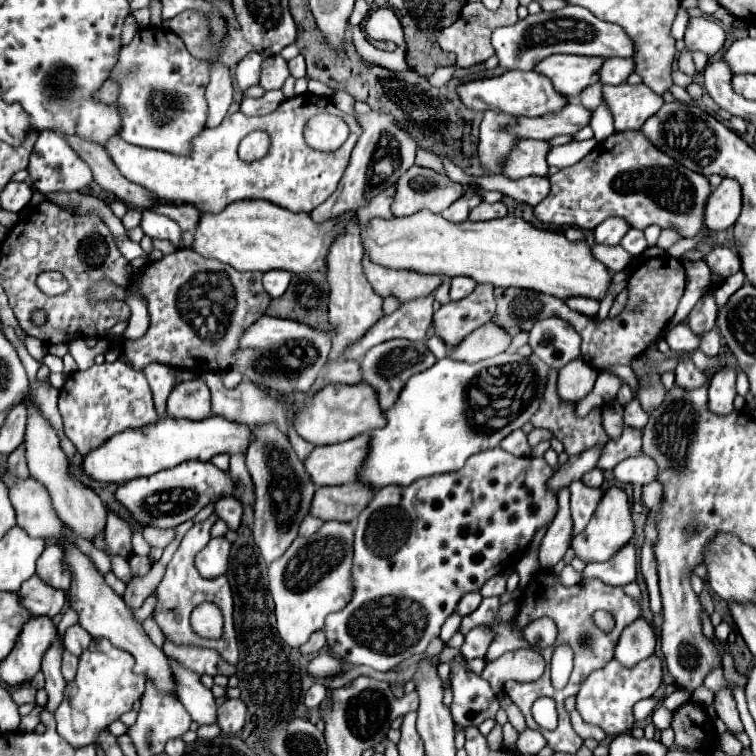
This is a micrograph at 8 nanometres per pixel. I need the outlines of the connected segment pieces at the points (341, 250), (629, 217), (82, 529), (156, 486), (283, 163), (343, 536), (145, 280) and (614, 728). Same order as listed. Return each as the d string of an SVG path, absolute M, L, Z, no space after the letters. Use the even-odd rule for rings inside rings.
M350 221L346 225L346 233L340 235L328 255L328 265L324 269L328 283L330 283L330 305L328 305L328 317L334 323L334 339L332 339L332 351L328 355L330 361L338 361L342 359L340 353L354 343L356 339L360 339L380 317L384 317L382 311L382 299L380 295L376 295L368 283L368 279L364 277L362 271L362 257L364 257L364 249L362 249L362 241L360 241L360 229L354 221Z
M616 131L590 151L582 161L572 167L560 169L556 175L550 175L550 193L548 197L534 207L534 217L552 227L580 227L596 229L606 217L622 217L634 229L646 229L648 225L660 225L678 231L682 237L692 237L704 229L704 203L710 195L710 183L704 175L694 173L666 153L658 151L642 131Z
M26 397L28 403L28 425L26 425L26 459L30 467L30 475L38 479L50 493L52 505L58 511L60 519L82 539L88 539L94 543L94 539L104 531L106 527L106 517L108 509L104 507L102 499L82 483L78 483L70 473L68 473L68 459L64 451L60 449L58 435L56 431L46 423L46 419L40 415L36 407L30 405L30 399Z
M186 461L176 465L174 469L164 469L148 477L138 477L134 481L126 481L116 489L116 501L124 505L132 519L142 527L156 525L160 529L178 527L180 523L192 519L204 505L216 501L226 495L234 495L234 483L228 473L214 467L210 461Z
M312 93L296 95L286 99L272 115L264 117L248 117L244 113L226 115L226 119L212 129L202 131L192 145L190 155L178 157L166 151L142 149L134 147L120 137L112 137L106 145L108 155L120 169L120 173L146 187L154 195L172 203L188 203L194 205L202 213L218 213L226 205L240 199L266 199L290 211L306 211L310 213L314 207L324 203L338 187L344 169L348 167L350 153L358 135L362 135L362 127L358 127L358 119L354 115L342 115L350 127L350 135L346 143L336 151L316 151L304 143L304 125L310 115L330 111L340 115L334 103L328 97L318 97ZM264 129L272 137L270 151L264 159L246 163L238 157L238 143L252 131Z
M324 521L310 537L296 537L286 553L268 569L270 593L276 603L278 635L290 647L300 647L308 637L324 627L324 619L346 607L352 595L352 555L354 527L342 521Z
M176 249L174 253L146 263L144 273L136 285L136 293L146 299L148 313L150 313L150 329L142 339L126 341L124 343L124 357L128 359L130 367L142 371L150 363L168 365L174 369L188 369L194 373L224 373L234 367L234 347L238 347L238 335L254 319L260 319L270 303L262 287L262 273L258 271L236 271L230 265L218 263L216 259L204 259L192 249Z
M654 653L642 663L634 667L622 667L616 659L612 659L606 667L594 671L582 683L576 695L576 711L580 717L590 723L602 727L608 735L620 735L634 727L634 705L646 697L652 697L662 683L662 659Z

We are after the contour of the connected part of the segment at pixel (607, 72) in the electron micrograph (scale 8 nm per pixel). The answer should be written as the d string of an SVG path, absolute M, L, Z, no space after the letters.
M604 59L598 75L600 75L600 83L606 85L620 85L628 79L628 75L634 71L634 61L632 59Z

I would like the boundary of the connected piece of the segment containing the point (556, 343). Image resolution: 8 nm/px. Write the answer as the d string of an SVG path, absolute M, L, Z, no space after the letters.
M560 317L538 321L528 337L532 353L556 371L580 357L580 341L582 339L574 327Z

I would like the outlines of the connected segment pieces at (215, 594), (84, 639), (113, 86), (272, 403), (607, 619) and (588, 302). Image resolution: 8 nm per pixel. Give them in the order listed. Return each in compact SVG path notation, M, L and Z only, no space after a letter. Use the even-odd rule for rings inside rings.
M210 515L206 521L196 523L182 539L178 551L174 553L170 565L166 567L166 575L160 581L160 585L156 587L158 591L158 605L154 609L154 619L160 625L160 629L174 641L180 645L198 645L198 647L208 647L208 649L216 649L228 663L236 665L238 661L238 643L236 643L236 635L234 635L234 619L233 619L233 597L230 585L226 575L214 577L214 579L204 579L198 569L194 567L194 555L206 547L206 543L210 541L210 529L212 525L218 521L216 515ZM210 601L214 605L218 605L218 609L222 611L224 617L224 629L222 629L222 637L220 639L206 639L200 637L198 633L194 633L194 629L190 627L190 613L196 605Z
M72 625L72 627L68 627L66 633L64 633L64 647L66 647L70 653L74 653L76 657L82 655L84 649L88 649L90 641L92 641L90 633L84 631L80 625Z
M108 79L108 81L102 85L102 89L100 89L94 97L96 97L98 101L108 103L108 105L116 103L116 99L118 99L118 83L114 83L112 79Z
M204 375L204 379L206 379L206 383L210 385L210 391L212 391L212 415L222 415L224 419L238 421L238 423L244 423L248 427L272 421L272 423L276 423L286 433L284 405L274 395L262 393L254 383L240 383L234 391L228 391L222 385L222 375Z
M596 611L594 621L596 621L596 625L598 625L600 629L604 629L604 631L610 631L610 629L614 627L614 617L612 617L610 613L606 613L606 611Z
M574 297L574 299L566 299L566 305L570 305L576 311L582 311L584 315L596 315L600 303L594 299L582 299L582 297Z

